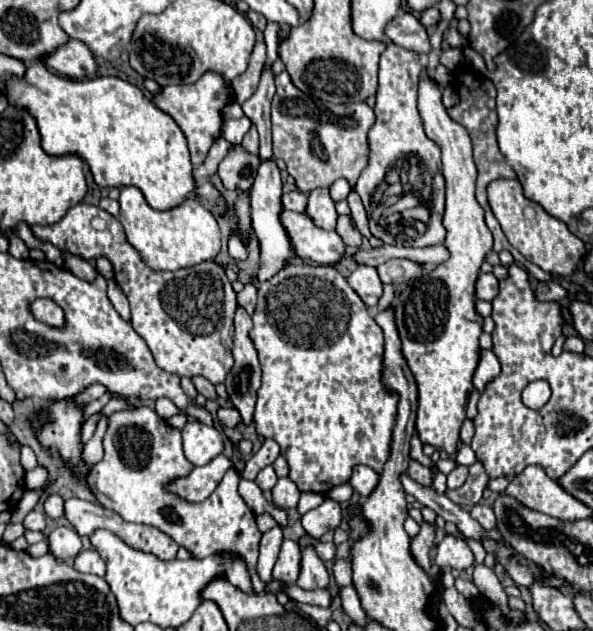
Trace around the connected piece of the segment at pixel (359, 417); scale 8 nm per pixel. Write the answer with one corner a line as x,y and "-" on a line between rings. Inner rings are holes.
303,264
303,266
287,266
281,272
277,272
269,282
259,286
259,298
257,298
257,308
253,314
253,330
251,330
251,340
259,352
259,362
263,368
263,384
257,394
257,406
255,406
255,428
257,434
265,438
273,438
279,448
281,456
285,456
289,464
289,480
297,484
301,492
319,492
325,494
331,488
347,482
351,478
351,470
357,464
367,464
375,472
383,470
383,462
387,460
389,454
389,444
391,444
391,430
395,424
395,398
383,390
383,384
379,382
379,358
383,356
383,332
375,324
375,320
369,316
367,308
363,306
361,298
351,290
347,280
333,268
333,266
313,266
313,264
-
281,286
281,294
263,294
263,292
273,292

